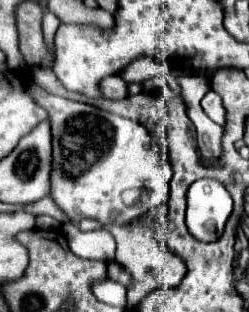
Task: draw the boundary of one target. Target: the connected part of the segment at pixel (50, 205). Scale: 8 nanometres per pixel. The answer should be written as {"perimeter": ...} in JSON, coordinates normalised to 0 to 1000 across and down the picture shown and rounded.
{"perimeter":[[[185,628],[185,635],[169,635],[169,641],[137,647],[137,654],[112,654],[112,660],[120,660],[112,679],[137,686],[137,692],[153,692],[153,686],[201,686],[201,692],[233,699],[241,712],[265,705],[265,692],[241,679],[241,667],[225,667],[225,647],[201,628]]]}

